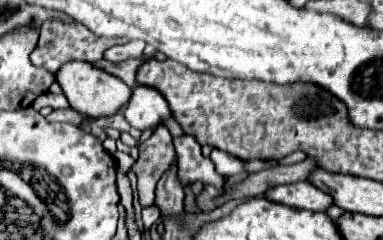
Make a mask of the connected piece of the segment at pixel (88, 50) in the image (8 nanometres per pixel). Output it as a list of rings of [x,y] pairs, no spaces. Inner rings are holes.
[[[48,19],[42,23],[42,29],[40,29],[40,41],[38,41],[38,47],[32,51],[30,59],[36,67],[44,67],[48,71],[52,71],[52,74],[56,73],[56,69],[62,65],[62,61],[68,61],[68,59],[86,59],[86,61],[100,61],[102,59],[102,51],[106,47],[112,47],[112,45],[118,45],[118,43],[124,43],[120,39],[106,39],[106,37],[98,37],[94,33],[90,33],[84,25],[72,21],[72,23],[64,23],[62,19]]]

